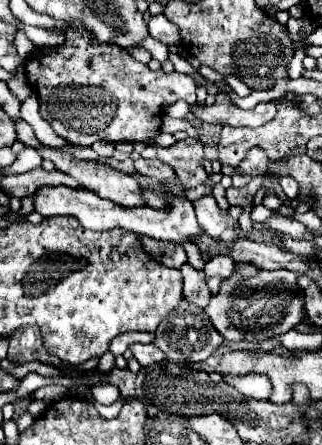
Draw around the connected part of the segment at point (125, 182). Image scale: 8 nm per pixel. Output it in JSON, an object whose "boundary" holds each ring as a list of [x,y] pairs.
{"boundary":[[[39,148],[41,156],[51,160],[55,164],[57,170],[73,176],[79,184],[83,184],[85,188],[93,190],[95,194],[109,198],[113,202],[125,204],[125,206],[145,206],[143,200],[143,192],[137,184],[135,178],[119,172],[113,164],[105,164],[105,166],[97,166],[91,162],[87,164],[87,160],[75,160],[69,158],[69,154],[63,154],[55,148]]]}

